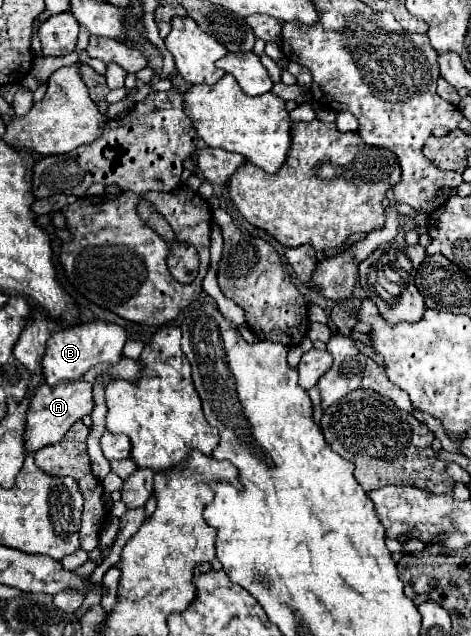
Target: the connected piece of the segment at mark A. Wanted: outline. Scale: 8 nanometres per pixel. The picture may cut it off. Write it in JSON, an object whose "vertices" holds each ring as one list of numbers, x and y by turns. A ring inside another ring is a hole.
{"vertices":[[87,373,75,381,67,381,67,383,57,383,55,387,43,383,39,385,33,403,29,407,29,415,27,415,27,433,25,433,25,443,29,453,37,451,45,445,51,443,59,443,63,439,63,435,67,433,67,429,83,419,85,415,91,415,95,401,93,401,93,393,91,393,91,385,87,385]]}

